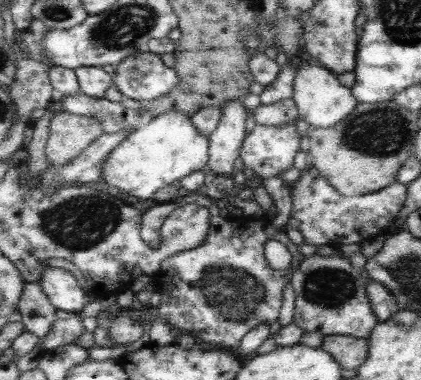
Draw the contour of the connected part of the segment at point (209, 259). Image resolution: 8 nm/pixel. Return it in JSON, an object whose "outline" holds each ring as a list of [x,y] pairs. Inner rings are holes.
{"outline":[[[195,193],[145,211],[143,240],[150,247],[159,248],[161,226],[165,218],[175,212],[177,207],[191,203],[210,210],[211,230],[201,246],[178,252],[162,262],[162,268],[155,275],[156,291],[161,296],[155,312],[183,332],[193,334],[207,346],[230,347],[236,351],[250,330],[263,323],[273,324],[279,320],[283,290],[289,282],[292,284],[292,274],[301,266],[306,256],[299,252],[297,244],[289,240],[282,228],[273,228],[271,218],[228,217],[219,209],[220,205],[216,204],[216,200]],[[270,238],[278,240],[291,252],[292,260],[286,269],[275,270],[269,266],[265,258],[265,242]]]}

